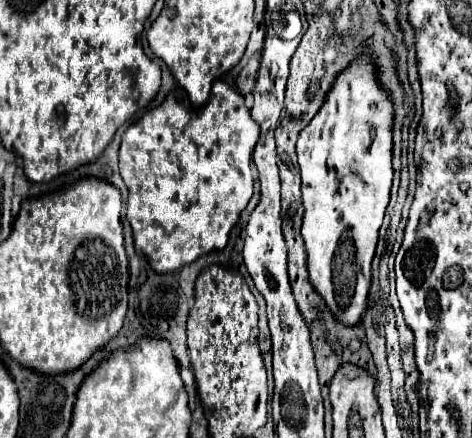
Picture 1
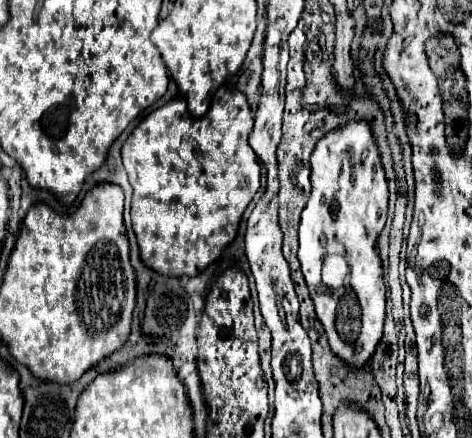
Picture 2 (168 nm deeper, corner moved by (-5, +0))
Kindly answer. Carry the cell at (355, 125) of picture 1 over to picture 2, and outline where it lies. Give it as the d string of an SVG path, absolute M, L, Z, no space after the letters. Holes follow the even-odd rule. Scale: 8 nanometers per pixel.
M348 122L344 128L334 130L328 136L324 136L316 144L310 162L312 162L312 194L308 198L308 204L302 210L298 258L300 258L302 272L304 272L308 290L310 290L310 298L316 306L318 320L326 330L332 352L340 360L344 360L350 368L364 370L384 332L386 288L382 282L382 264L380 264L376 242L386 224L388 182L386 182L384 168L380 164L380 152L378 152L378 146L374 142L368 122ZM326 254L340 254L348 262L350 272L342 280L342 284L336 288L324 286L322 282L322 266L324 266Z

